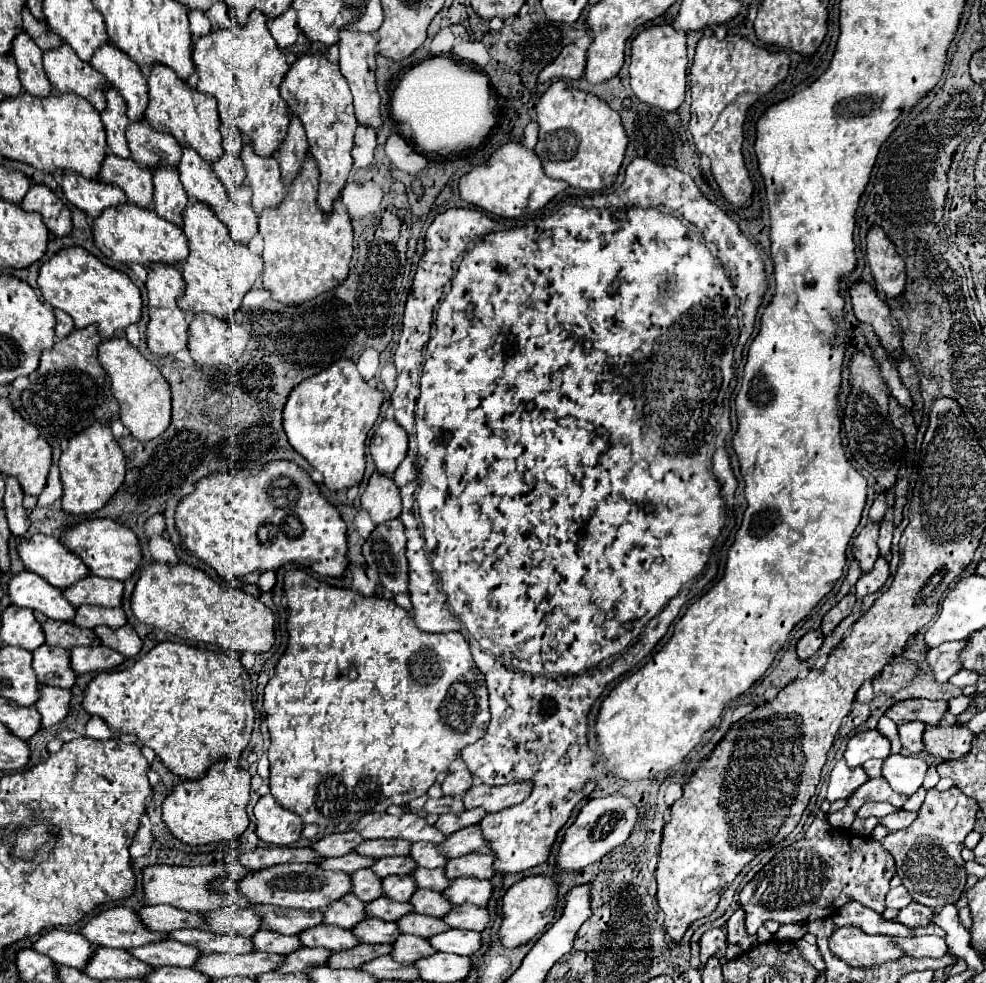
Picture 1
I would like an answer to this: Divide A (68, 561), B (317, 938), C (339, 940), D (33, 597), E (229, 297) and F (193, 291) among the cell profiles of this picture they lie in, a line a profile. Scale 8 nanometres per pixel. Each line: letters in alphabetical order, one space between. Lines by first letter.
A
B C
D
E F

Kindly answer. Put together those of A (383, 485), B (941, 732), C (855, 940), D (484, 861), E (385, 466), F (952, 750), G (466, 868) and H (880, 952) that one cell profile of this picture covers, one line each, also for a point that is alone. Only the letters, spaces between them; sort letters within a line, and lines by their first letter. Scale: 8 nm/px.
A
B F
C H
D G
E

